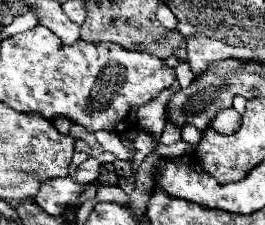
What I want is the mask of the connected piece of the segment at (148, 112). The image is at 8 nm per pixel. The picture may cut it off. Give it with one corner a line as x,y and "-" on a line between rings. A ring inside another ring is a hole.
175,80
172,86
166,88
160,96
156,96
148,104
144,104
144,108
139,108
137,112
139,127
148,130
156,138
160,138
164,124
166,124
166,104
178,90
180,90
180,84

